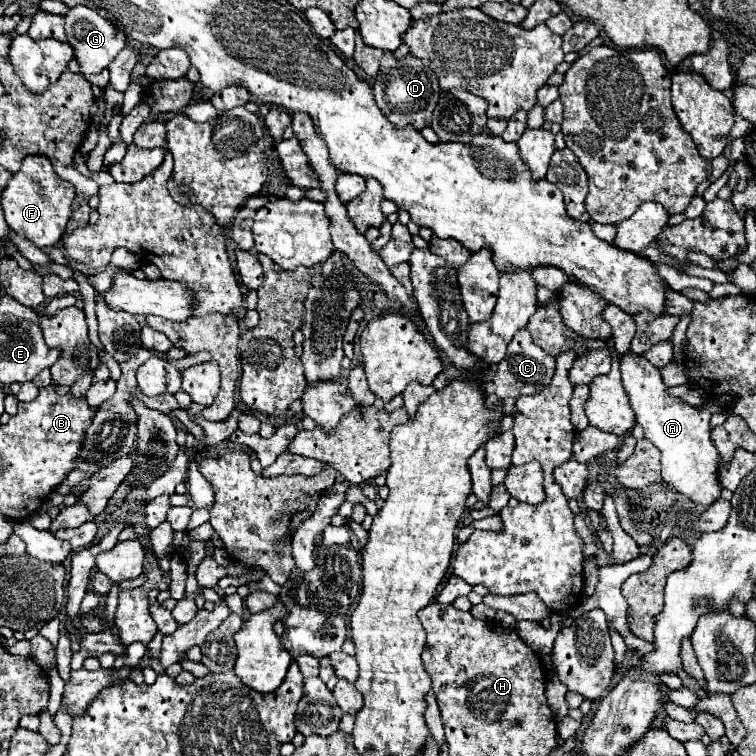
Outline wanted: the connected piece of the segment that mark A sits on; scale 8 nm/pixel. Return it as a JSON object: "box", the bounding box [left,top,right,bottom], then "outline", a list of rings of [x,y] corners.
{"box":[621,351,733,505],"outline":[[[627,351],[621,357],[621,375],[623,389],[631,401],[631,407],[635,409],[637,423],[645,431],[645,439],[649,439],[661,451],[663,481],[699,505],[717,501],[721,493],[721,485],[717,481],[719,453],[711,441],[709,417],[719,411],[729,411],[729,401],[733,399],[721,397],[721,401],[709,401],[705,409],[693,407],[683,399],[669,395],[669,387],[661,379],[661,369],[649,365],[643,355],[633,355],[633,351]]]}

